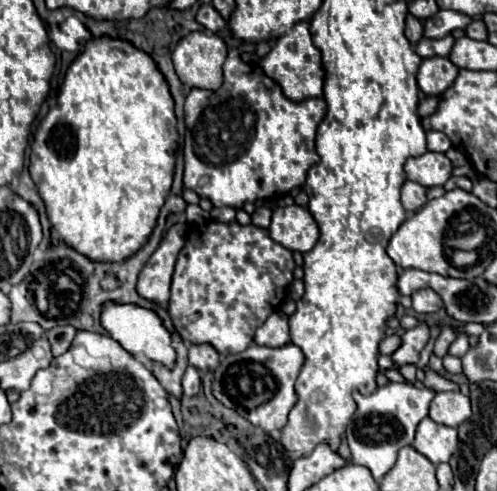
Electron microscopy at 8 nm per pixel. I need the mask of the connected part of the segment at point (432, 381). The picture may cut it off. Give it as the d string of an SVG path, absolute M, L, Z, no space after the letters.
M429 364L423 367L423 371L426 375L424 385L427 388L430 388L436 392L455 391L460 389L458 385L446 380L441 375L439 375L435 370L430 367Z

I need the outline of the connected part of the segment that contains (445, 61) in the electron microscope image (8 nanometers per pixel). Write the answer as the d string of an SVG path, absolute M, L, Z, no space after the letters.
M424 58L418 68L418 86L426 96L438 96L446 90L458 76L458 66L450 58Z

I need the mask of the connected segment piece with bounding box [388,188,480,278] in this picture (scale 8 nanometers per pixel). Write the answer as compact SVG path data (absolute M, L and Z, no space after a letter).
M450 190L446 192L444 196L436 198L436 200L430 200L424 204L422 210L418 210L412 218L408 218L396 232L390 238L390 244L388 244L388 256L402 268L418 268L418 270L424 270L424 272L436 272L440 276L452 276L452 278L464 278L466 276L466 270L460 270L456 266L452 266L446 256L444 256L443 250L443 237L446 230L446 224L448 220L464 210L466 206L480 206L478 200L464 192L464 190Z

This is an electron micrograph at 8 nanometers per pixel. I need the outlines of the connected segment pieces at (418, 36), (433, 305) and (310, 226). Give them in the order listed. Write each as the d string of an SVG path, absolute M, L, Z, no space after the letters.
M408 14L406 18L406 38L412 46L416 46L424 36L424 28L422 28L422 22L418 18L414 18L412 14Z
M422 288L416 290L412 294L412 308L418 314L430 314L430 312L438 312L444 306L440 294L436 294L432 288Z
M286 206L274 212L270 236L294 252L310 252L318 242L320 230L314 216L302 206Z

